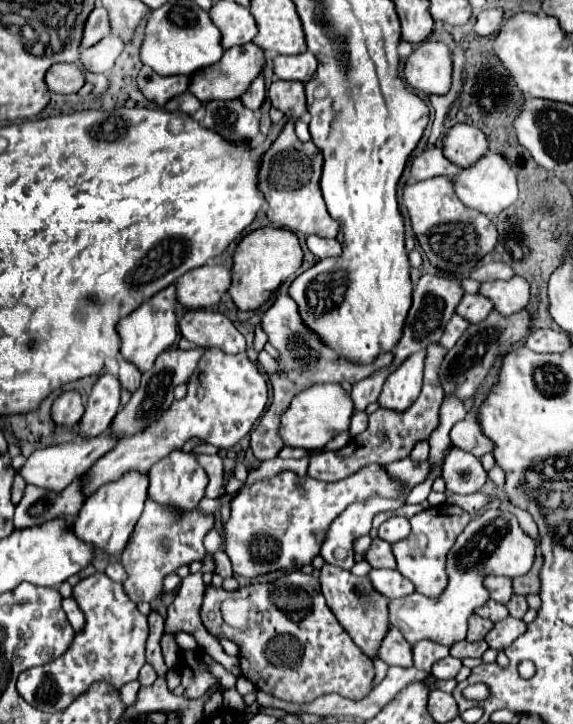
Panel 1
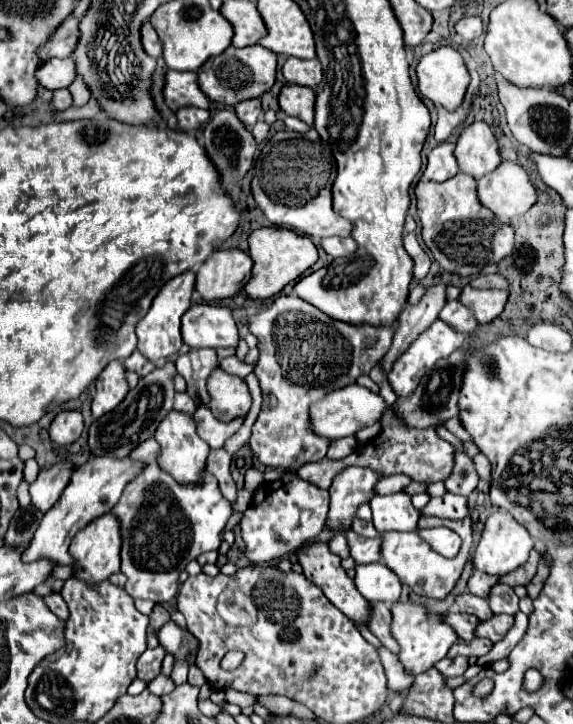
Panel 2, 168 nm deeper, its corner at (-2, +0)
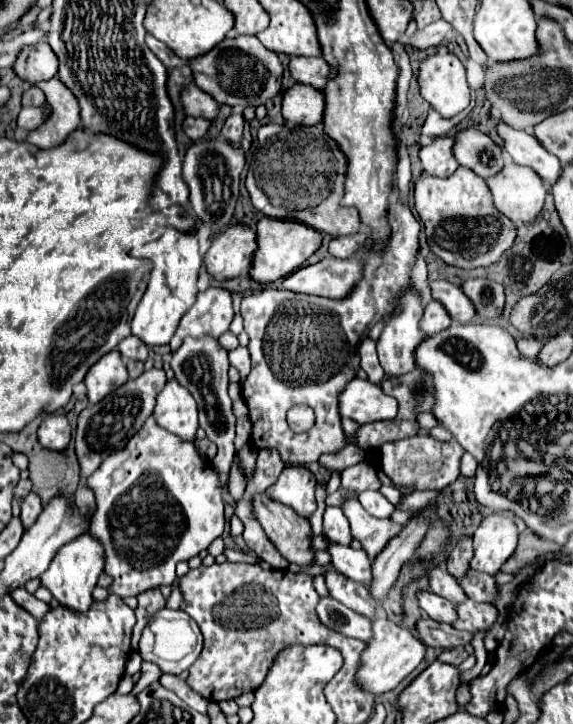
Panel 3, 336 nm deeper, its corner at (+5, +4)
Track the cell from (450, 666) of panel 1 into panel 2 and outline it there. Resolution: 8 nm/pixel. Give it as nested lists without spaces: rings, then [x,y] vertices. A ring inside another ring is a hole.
[[[454,657],[454,659],[440,659],[436,665],[434,665],[444,677],[460,677],[464,675],[464,671],[468,669],[468,657]]]

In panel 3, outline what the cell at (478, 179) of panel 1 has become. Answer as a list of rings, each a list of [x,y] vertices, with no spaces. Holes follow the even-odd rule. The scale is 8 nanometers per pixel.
[[[507,163],[485,183],[491,191],[497,211],[517,225],[533,221],[533,217],[537,217],[543,209],[545,187],[533,169]]]

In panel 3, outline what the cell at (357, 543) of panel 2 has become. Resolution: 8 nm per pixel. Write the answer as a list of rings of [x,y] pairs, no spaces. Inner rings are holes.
[[[327,507],[325,515],[323,515],[323,533],[329,537],[331,543],[339,543],[339,545],[351,545],[353,535],[351,535],[351,527],[349,521],[343,513],[341,507]]]

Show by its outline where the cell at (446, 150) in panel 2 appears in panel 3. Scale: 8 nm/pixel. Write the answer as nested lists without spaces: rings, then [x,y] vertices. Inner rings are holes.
[[[435,137],[429,145],[421,147],[419,151],[419,159],[423,165],[423,173],[427,175],[435,175],[435,177],[449,177],[455,173],[455,169],[459,167],[459,163],[455,161],[451,147],[453,147],[453,139],[449,137]]]

